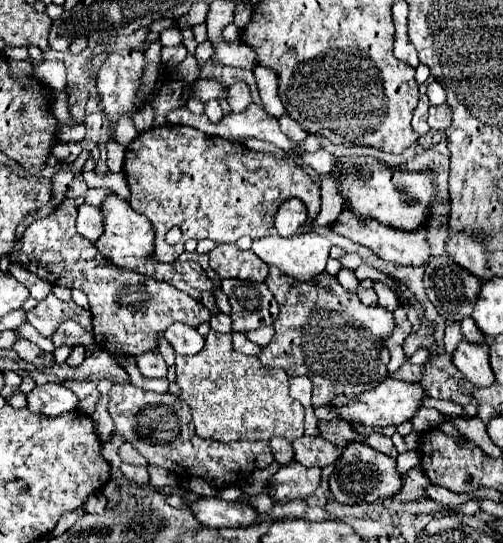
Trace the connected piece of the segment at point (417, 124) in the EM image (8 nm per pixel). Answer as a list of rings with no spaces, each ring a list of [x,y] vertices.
[[[421,95],[421,101],[415,109],[415,115],[411,119],[411,125],[413,129],[419,133],[419,135],[425,135],[429,131],[429,125],[427,125],[427,109],[429,109],[429,99],[425,95]]]

